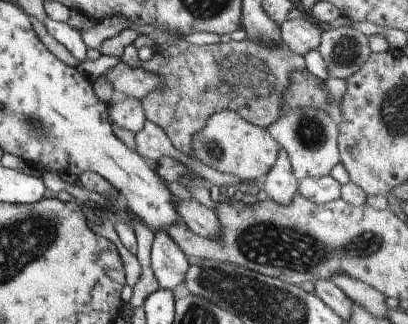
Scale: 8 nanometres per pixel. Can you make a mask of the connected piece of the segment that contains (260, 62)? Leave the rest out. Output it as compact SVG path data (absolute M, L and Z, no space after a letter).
M246 37L241 41L230 39L227 43L208 45L194 45L180 40L168 45L159 53L153 53L149 60L140 63L140 67L157 73L162 78L162 86L159 89L156 88L139 100L146 120L163 129L177 150L192 157L192 136L201 130L205 121L215 112L221 112L223 109L234 111L244 120L264 129L275 122L281 112L280 96L290 79L290 74L305 69L303 57L293 55L284 45L279 44L275 49L270 49Z

